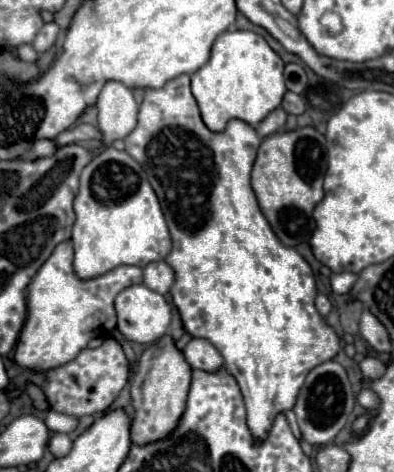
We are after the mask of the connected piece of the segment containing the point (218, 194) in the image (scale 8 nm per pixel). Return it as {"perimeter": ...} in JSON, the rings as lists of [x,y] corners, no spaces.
{"perimeter":[[[189,75],[175,77],[161,89],[147,89],[145,91],[145,99],[143,99],[143,103],[139,107],[137,127],[125,137],[125,151],[145,169],[145,175],[149,177],[149,183],[153,185],[153,191],[159,197],[165,221],[169,225],[169,233],[171,233],[171,239],[173,239],[173,249],[167,255],[165,263],[171,265],[173,271],[175,271],[175,283],[173,283],[169,293],[171,293],[171,299],[173,299],[173,307],[177,309],[177,313],[179,313],[179,317],[183,321],[183,331],[189,333],[191,337],[201,337],[201,339],[211,341],[213,347],[221,353],[227,371],[239,383],[239,389],[241,389],[241,395],[243,395],[243,401],[245,401],[245,409],[247,409],[247,425],[249,425],[249,431],[251,431],[251,435],[253,435],[253,439],[257,443],[265,441],[265,437],[269,435],[269,429],[271,429],[277,413],[287,413],[289,409],[293,409],[293,405],[297,401],[297,393],[301,391],[301,385],[303,385],[307,373],[313,367],[333,359],[337,355],[337,351],[341,349],[337,333],[325,323],[325,319],[315,309],[315,293],[317,293],[317,289],[315,289],[315,279],[311,279],[309,263],[295,249],[285,247],[277,239],[277,235],[273,233],[273,229],[269,227],[267,219],[263,217],[263,213],[261,213],[261,209],[257,205],[255,193],[251,189],[251,167],[253,167],[253,161],[257,157],[259,145],[261,145],[261,139],[257,137],[255,129],[251,125],[247,125],[245,121],[239,121],[239,119],[229,121],[223,133],[209,131],[205,127],[205,123],[201,121],[199,107],[195,103],[193,95],[191,95]]]}

